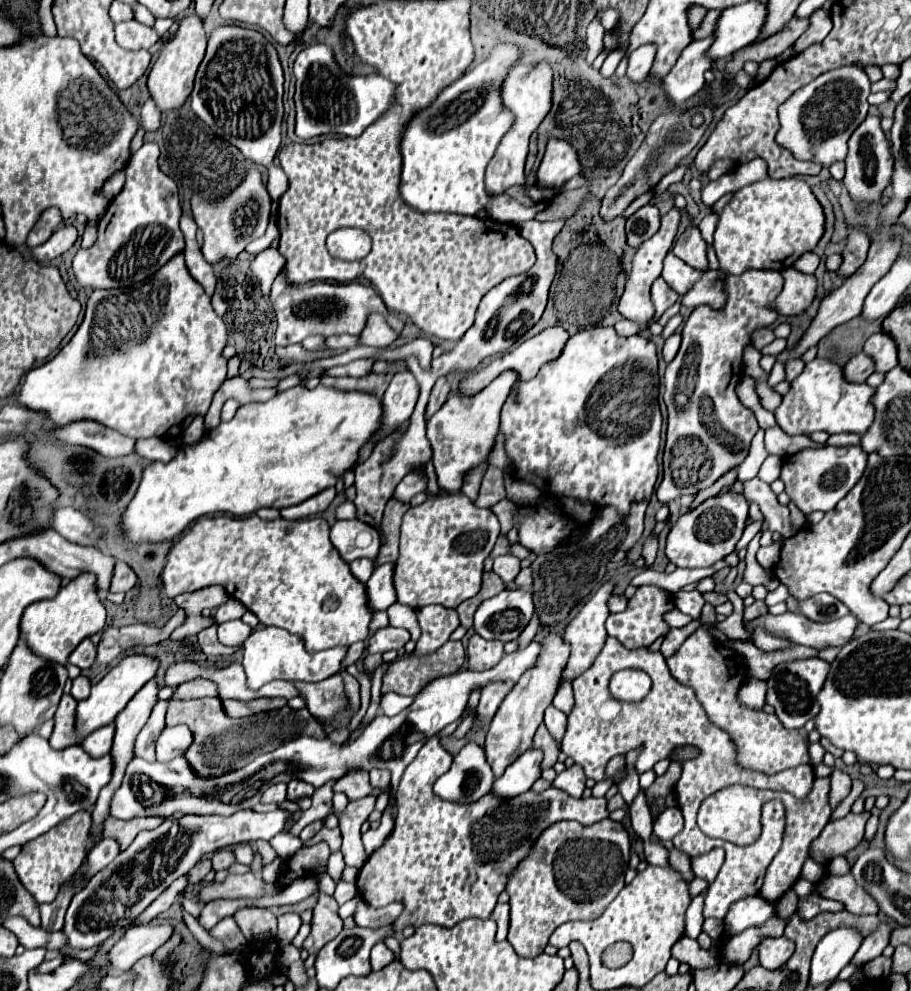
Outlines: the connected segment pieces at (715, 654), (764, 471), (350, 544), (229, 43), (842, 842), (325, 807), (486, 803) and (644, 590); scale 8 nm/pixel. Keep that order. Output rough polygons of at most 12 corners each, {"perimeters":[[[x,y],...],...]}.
{"perimeters":[[[703,627],[667,659],[743,767],[809,763],[807,735],[737,699],[747,667]],[[767,457],[759,479],[773,483],[779,479],[779,457]],[[357,519],[337,521],[331,543],[341,559],[375,561],[377,531]],[[259,31],[209,37],[191,111],[267,169],[281,145],[283,69]],[[869,811],[831,821],[811,843],[813,859],[829,863],[863,839]],[[333,785],[315,789],[312,805],[289,833],[299,836],[309,823],[325,818],[332,807]],[[433,735],[403,771],[397,821],[357,875],[394,923],[489,919],[509,871],[559,821],[607,799],[555,787],[473,805],[433,783]],[[643,585],[607,633],[629,649],[649,647],[671,629],[671,593]]]}

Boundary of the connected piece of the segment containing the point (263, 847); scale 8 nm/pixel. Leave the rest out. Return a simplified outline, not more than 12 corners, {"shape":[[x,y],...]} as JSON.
{"shape":[[267,841],[257,843],[257,851],[263,857],[263,867],[277,857]]}

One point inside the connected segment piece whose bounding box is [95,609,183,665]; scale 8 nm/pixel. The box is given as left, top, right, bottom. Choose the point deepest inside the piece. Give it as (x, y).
(113, 641)

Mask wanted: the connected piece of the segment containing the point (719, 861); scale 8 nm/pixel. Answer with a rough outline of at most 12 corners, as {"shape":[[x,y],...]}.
{"shape":[[723,849],[691,857],[695,877],[711,883],[723,865]]}

